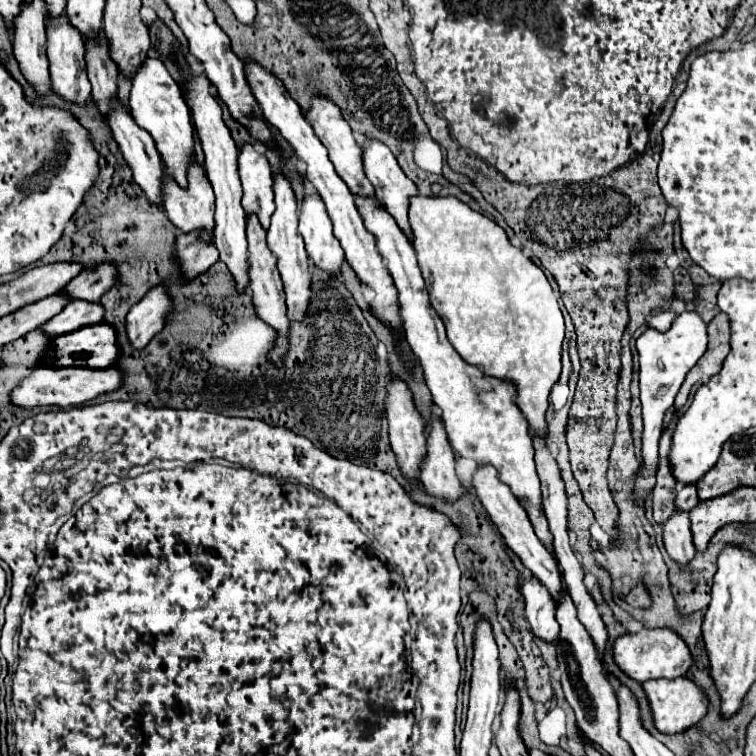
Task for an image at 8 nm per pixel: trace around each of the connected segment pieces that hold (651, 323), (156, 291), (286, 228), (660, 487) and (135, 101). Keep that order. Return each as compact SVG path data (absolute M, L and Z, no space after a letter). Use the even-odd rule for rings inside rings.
M672 310L656 312L656 314L652 314L652 316L646 318L646 326L648 326L648 328L654 328L654 330L670 330L672 322L676 320L676 316L678 316L678 314L672 312Z
M156 286L142 298L142 302L134 304L126 316L126 334L130 346L134 350L146 348L154 334L162 330L166 314L172 310L172 300L168 298L162 286Z
M282 174L274 176L274 202L276 202L276 212L272 214L272 224L268 230L268 248L276 256L278 262L278 272L284 280L284 290L286 290L286 316L290 322L302 322L306 318L310 298L312 298L312 274L308 266L308 256L304 250L302 236L298 234L298 210L296 210L296 198L290 188L290 180L286 180Z
M676 418L670 426L670 430L666 430L660 438L660 468L658 468L658 482L654 486L654 492L652 492L652 510L654 510L654 520L658 524L664 524L666 518L672 516L674 512L674 498L676 498L676 482L670 478L670 470L666 466L666 452L670 450L670 434L672 434L672 428L676 424Z
M148 58L134 76L130 106L134 122L154 138L156 150L160 152L168 174L176 180L180 188L186 188L188 166L194 158L194 126L190 122L190 112L178 84L172 80L166 66L158 58Z

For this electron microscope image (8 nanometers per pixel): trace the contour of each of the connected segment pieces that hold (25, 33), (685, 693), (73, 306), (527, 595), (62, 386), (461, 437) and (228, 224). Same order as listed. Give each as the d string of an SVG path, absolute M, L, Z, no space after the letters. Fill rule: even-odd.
M22 6L18 22L14 22L14 56L20 70L36 94L46 96L50 90L50 70L46 58L46 28L42 18L42 6Z
M688 678L648 680L648 682L642 682L642 688L646 692L646 698L652 710L654 726L662 734L678 734L682 730L688 730L690 726L694 726L694 722L698 722L698 718L702 718L702 714L706 714L706 696Z
M68 302L60 314L50 318L46 324L40 326L40 330L48 338L56 338L62 334L76 332L84 326L98 324L102 320L104 308L100 304L90 304L90 302Z
M530 578L522 584L522 596L526 600L526 620L532 626L532 632L548 642L558 638L558 622L554 618L556 602L538 578Z
M38 368L30 376L26 376L12 392L10 392L10 404L22 406L22 408L34 408L34 406L60 406L60 408L72 408L78 404L84 404L98 394L110 392L118 388L122 374L118 374L116 368L104 368L104 370L50 370L50 368Z
M356 198L356 206L366 228L376 236L378 250L386 260L396 290L400 290L400 316L406 330L406 340L424 370L424 380L432 392L434 404L442 410L444 428L454 452L464 458L474 458L478 464L490 462L498 470L500 480L510 486L514 496L528 498L536 506L542 506L540 480L534 464L534 446L528 422L514 402L516 388L510 382L482 374L482 370L462 360L462 356L446 338L442 318L428 300L428 290L408 238L378 202L378 198Z
M190 74L190 80L186 82L186 102L192 108L194 126L202 140L202 148L206 154L206 168L208 168L208 180L216 194L216 226L214 226L214 244L220 252L220 260L228 266L238 294L244 294L250 286L248 278L248 242L246 242L246 214L242 210L240 198L242 188L238 182L238 150L230 136L228 126L222 122L222 108L216 100L216 96L210 94L212 84L206 80L204 74Z

